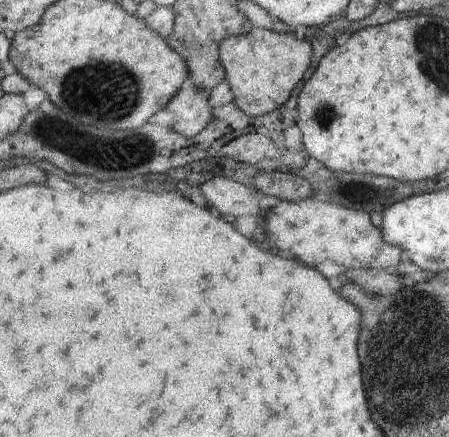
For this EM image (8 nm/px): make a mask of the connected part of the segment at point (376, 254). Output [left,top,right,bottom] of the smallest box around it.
[263,197,401,270]

